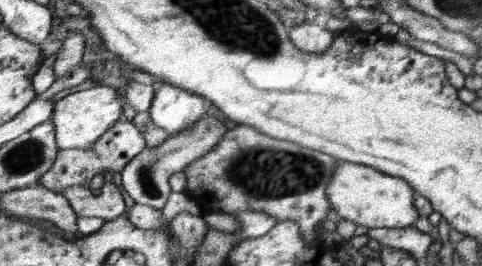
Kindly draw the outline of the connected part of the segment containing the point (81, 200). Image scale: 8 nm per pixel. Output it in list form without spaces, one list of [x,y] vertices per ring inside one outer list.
[[[99,180],[100,195],[93,195],[91,186],[73,184],[59,192],[66,197],[76,216],[98,216],[109,222],[118,215],[126,213],[126,204],[116,185]]]

